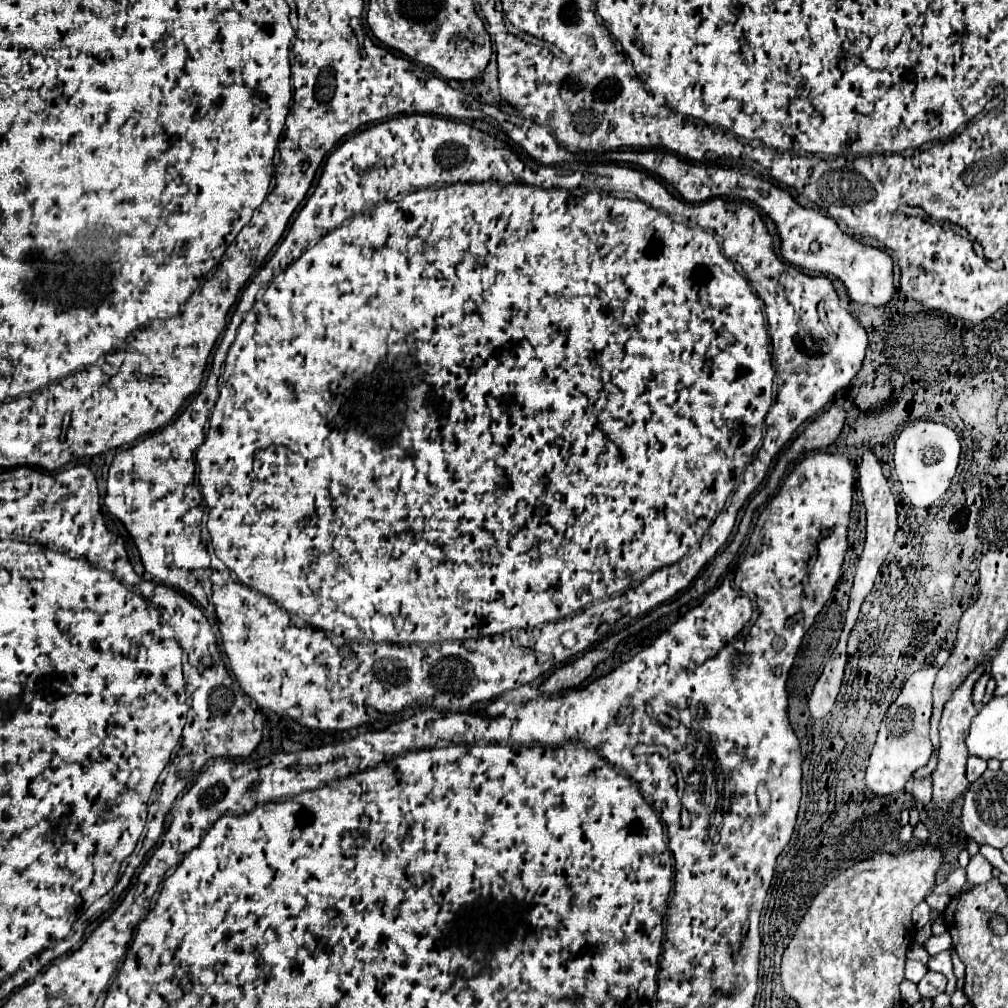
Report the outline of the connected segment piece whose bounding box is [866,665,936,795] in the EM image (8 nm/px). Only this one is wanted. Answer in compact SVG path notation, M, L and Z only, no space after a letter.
M924 665L904 683L898 699L890 705L886 719L880 725L874 749L870 753L870 763L866 767L866 787L872 793L890 795L902 791L906 781L914 775L914 771L928 763L932 755L928 729L930 729L930 715L932 715L934 677L936 677L936 667Z

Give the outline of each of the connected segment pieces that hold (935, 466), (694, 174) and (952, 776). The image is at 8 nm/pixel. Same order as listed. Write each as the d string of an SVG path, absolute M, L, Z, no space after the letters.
M912 421L908 423L894 445L894 471L902 483L904 495L916 507L928 507L940 499L956 473L960 461L960 439L954 429L934 421Z
M626 151L626 163L634 163L656 173L660 179L670 183L688 203L702 203L712 197L738 197L748 199L762 209L764 215L771 219L781 238L780 253L782 257L802 269L820 271L840 279L848 291L848 297L856 303L884 305L892 299L892 271L894 263L886 251L870 247L850 235L842 233L834 219L800 207L790 193L770 181L760 177L750 177L735 168L722 168L706 163L684 161L670 151Z
M980 663L966 679L964 683L954 691L954 695L948 699L948 703L944 705L944 713L940 719L940 751L938 751L938 765L932 773L932 783L934 783L934 801L944 801L944 803L952 803L952 799L956 799L956 795L962 795L968 787L966 781L966 759L968 759L968 751L964 749L964 739L968 735L970 729L970 721L974 719L974 715L978 713L972 705L972 687L978 681L978 677L986 671L988 663Z

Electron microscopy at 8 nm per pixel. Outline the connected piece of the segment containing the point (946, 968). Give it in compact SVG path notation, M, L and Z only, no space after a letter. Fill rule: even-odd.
M942 951L942 953L934 955L934 957L930 957L928 969L930 971L938 971L944 977L954 977L954 973L952 973L952 961L950 961L950 951Z

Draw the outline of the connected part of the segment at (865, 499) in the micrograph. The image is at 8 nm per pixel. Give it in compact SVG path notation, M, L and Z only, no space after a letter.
M866 451L862 455L862 465L860 465L858 473L860 473L858 483L860 483L860 491L862 491L862 503L866 507L866 541L864 541L864 551L860 555L860 561L856 565L854 585L852 585L852 591L850 591L850 603L848 603L848 611L846 611L846 615L848 615L846 625L852 623L852 627L858 619L858 611L860 611L864 597L874 587L874 579L876 579L880 565L884 563L884 559L886 559L886 555L888 555L888 551L894 543L894 533L896 533L896 501L894 501L894 495L890 491L886 477L882 475L880 461L876 459L876 455L872 451Z

